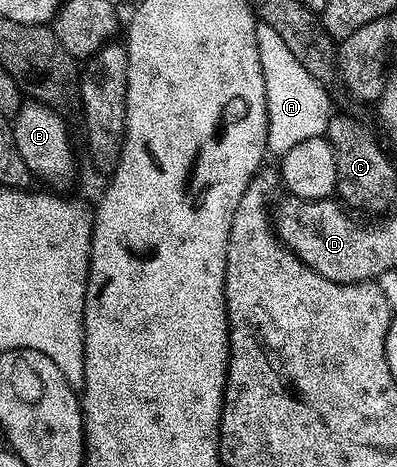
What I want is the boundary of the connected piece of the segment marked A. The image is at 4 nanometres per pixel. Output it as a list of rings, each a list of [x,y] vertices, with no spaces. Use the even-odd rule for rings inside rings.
[[[256,24],[257,55],[261,55],[261,75],[265,75],[265,103],[267,104],[267,152],[282,155],[305,139],[322,137],[333,115],[331,97],[326,93],[324,82],[318,81],[289,51],[288,45],[273,31],[273,27]]]

